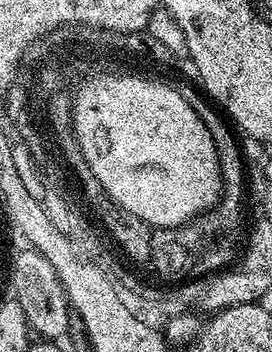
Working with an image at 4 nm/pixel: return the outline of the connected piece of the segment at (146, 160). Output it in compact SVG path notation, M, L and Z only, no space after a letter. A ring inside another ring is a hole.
M122 76L118 80L122 86L122 94L116 92L110 94L106 104L100 104L100 144L94 146L94 150L78 148L79 157L84 160L83 165L94 176L98 176L98 184L107 192L109 198L116 202L126 212L132 210L130 216L138 223L144 223L153 227L176 227L176 214L185 218L188 223L193 219L190 212L198 212L198 208L206 208L209 211L216 206L221 198L216 195L216 154L212 154L212 142L208 142L208 134L204 134L204 126L196 122L196 114L192 114L195 105L191 110L190 106L184 106L180 99L184 96L175 85L164 80L157 80L150 84L150 76L141 76L139 80L130 80L130 76ZM140 166L160 166L160 174L140 174L136 178L136 170Z

